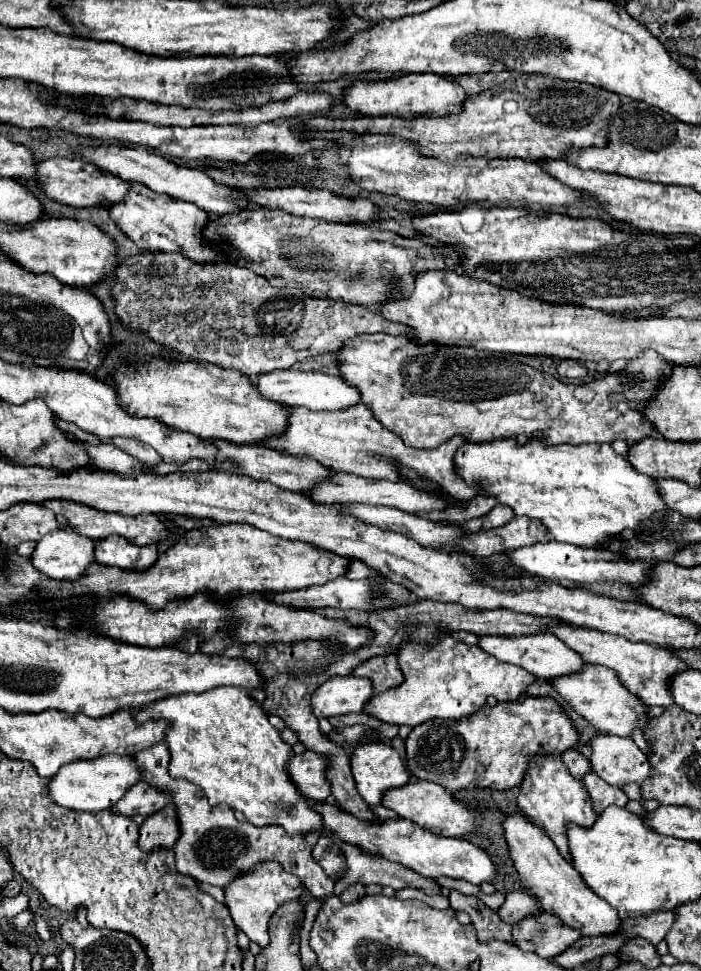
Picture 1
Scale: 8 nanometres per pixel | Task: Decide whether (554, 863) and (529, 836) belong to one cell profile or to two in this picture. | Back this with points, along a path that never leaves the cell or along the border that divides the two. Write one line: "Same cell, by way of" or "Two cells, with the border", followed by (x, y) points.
Same cell, by way of (554, 862)

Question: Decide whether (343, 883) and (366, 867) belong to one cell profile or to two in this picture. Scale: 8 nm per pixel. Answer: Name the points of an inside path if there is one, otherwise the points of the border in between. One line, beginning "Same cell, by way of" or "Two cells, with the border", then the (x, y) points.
Same cell, by way of (355, 873)

